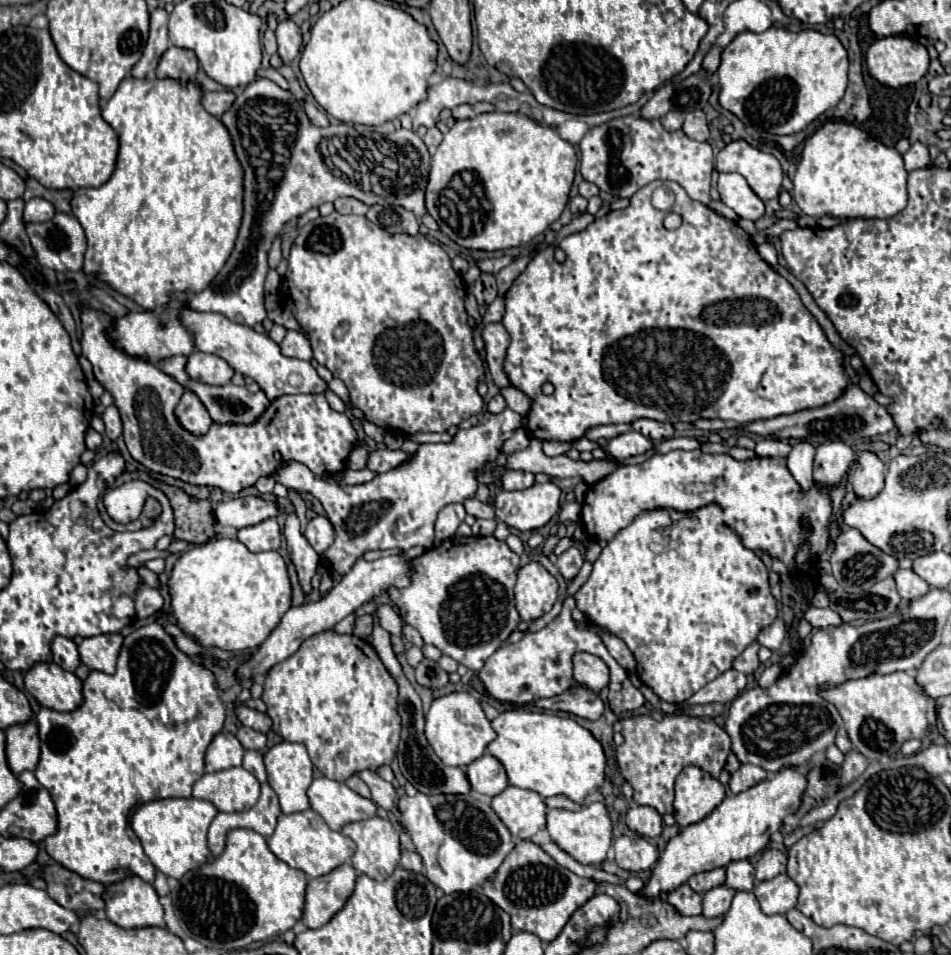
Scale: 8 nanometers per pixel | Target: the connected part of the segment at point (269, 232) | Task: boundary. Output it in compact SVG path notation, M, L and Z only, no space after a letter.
M268 79L252 81L232 103L232 107L220 117L228 129L234 145L234 153L244 171L244 217L236 239L236 247L228 257L222 271L214 281L200 293L192 295L184 307L198 313L220 313L234 323L254 327L266 319L264 309L264 279L268 273L268 251L280 229L308 209L318 207L326 201L336 201L338 197L354 197L366 205L402 205L410 209L418 219L426 213L424 189L430 171L430 155L424 141L408 129L396 129L390 135L380 135L376 131L358 133L352 125L338 123L326 129L314 127L306 117L300 103L294 101L290 91L280 89Z

